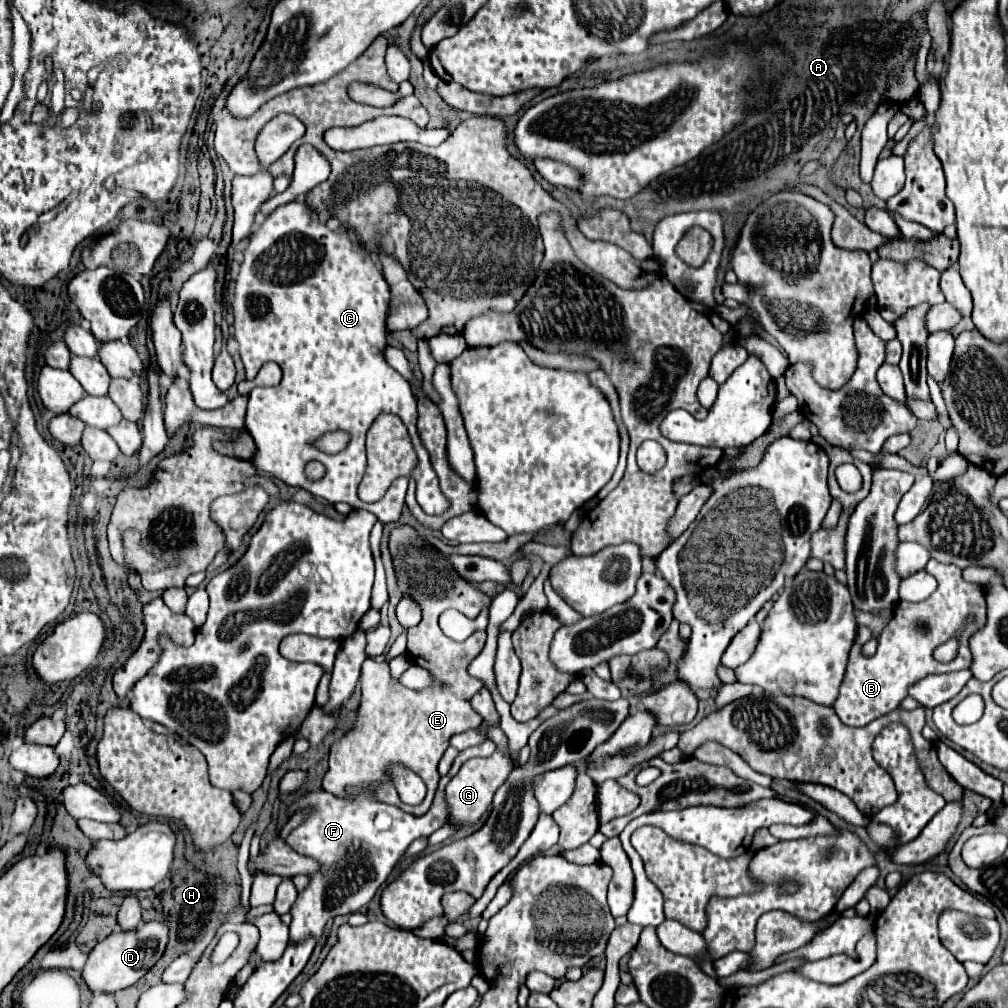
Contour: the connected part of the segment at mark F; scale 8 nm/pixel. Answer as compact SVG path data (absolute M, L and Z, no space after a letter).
M483 741L481 745L461 751L449 773L441 777L431 809L421 817L413 817L409 813L403 813L399 807L377 801L367 789L351 789L349 797L345 799L329 795L327 791L313 791L301 797L295 807L291 807L291 813L303 807L313 807L313 813L303 825L293 829L285 841L297 853L319 859L319 863L323 863L323 871L311 877L311 885L299 893L291 909L291 943L303 943L311 937L319 941L331 917L347 915L349 911L357 911L365 903L369 903L381 883L389 877L405 849L415 839L429 837L443 825L443 795L449 779L467 759L487 757L491 755L491 751L495 751L493 741Z

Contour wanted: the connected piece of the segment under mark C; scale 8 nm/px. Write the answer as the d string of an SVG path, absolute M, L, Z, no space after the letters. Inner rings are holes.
M291 201L287 205L277 207L269 219L261 225L259 231L251 235L249 247L243 251L243 263L239 277L235 281L235 299L233 299L233 313L235 313L235 339L239 343L239 353L247 371L247 379L253 379L263 363L275 361L281 371L283 379L277 387L257 387L249 393L249 407L245 427L255 439L255 455L253 463L261 471L281 479L287 485L303 487L313 495L319 495L331 503L347 503L353 509L367 509L381 523L393 523L401 519L405 493L407 493L407 477L399 477L391 483L383 499L377 503L363 503L357 497L357 487L361 477L367 469L365 457L365 433L381 413L395 413L403 419L409 429L411 443L417 451L421 475L413 475L417 481L419 501L427 513L439 515L447 509L447 499L443 497L439 483L435 479L435 471L429 463L429 453L423 447L419 433L417 433L417 399L411 395L409 383L385 361L383 351L387 347L387 311L391 301L391 289L383 277L383 271L377 263L357 251L349 229L339 227L339 231L331 231L319 219L313 219L313 209L303 201ZM331 431L345 431L349 433L347 449L327 455L315 447L315 441ZM307 461L321 461L327 467L327 475L319 481L309 481L303 473Z

